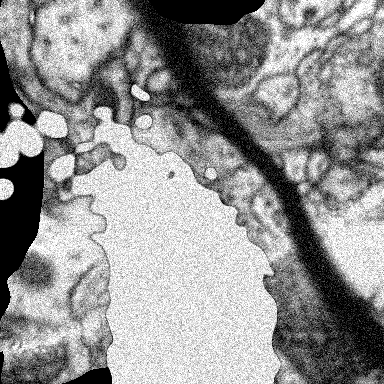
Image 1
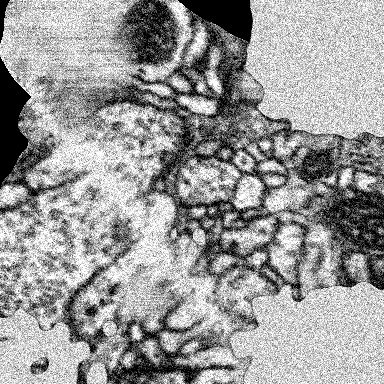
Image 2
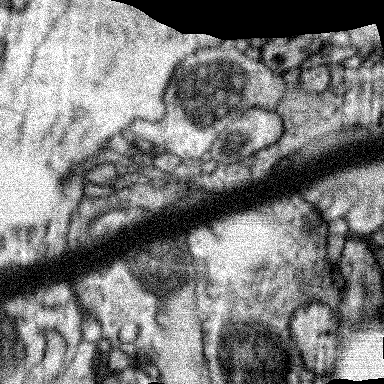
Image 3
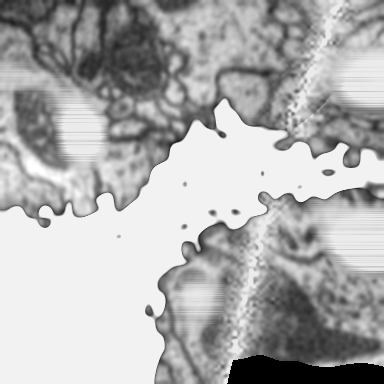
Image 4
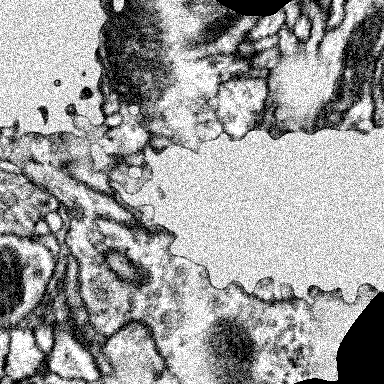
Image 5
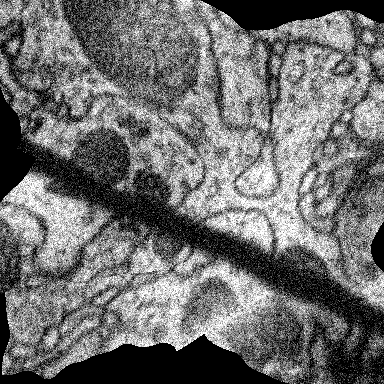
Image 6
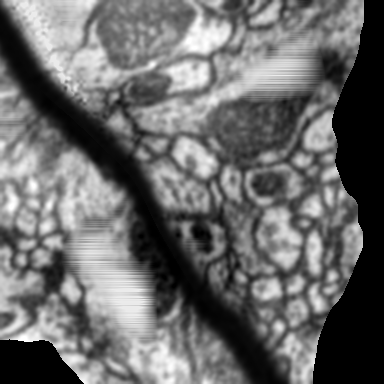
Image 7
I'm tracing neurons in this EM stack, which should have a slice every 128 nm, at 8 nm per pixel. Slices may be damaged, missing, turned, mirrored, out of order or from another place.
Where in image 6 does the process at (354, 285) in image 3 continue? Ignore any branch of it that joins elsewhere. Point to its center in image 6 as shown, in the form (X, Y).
(121, 146)

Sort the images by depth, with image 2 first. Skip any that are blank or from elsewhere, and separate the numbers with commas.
2, 5, 4, 6, 1, 7, 3

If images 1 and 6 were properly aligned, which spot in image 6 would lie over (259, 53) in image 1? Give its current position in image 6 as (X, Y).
(181, 304)

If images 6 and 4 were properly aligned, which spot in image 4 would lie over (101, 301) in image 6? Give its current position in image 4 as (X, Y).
(350, 38)

